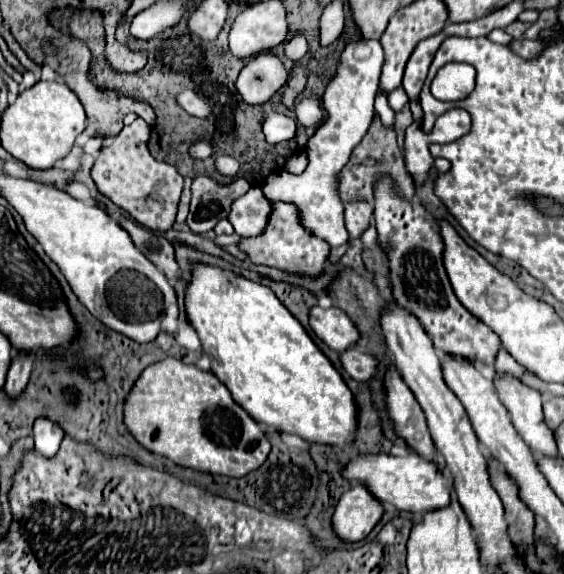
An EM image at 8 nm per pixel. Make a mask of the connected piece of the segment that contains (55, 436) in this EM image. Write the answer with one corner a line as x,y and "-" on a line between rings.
40,416
38,420
34,420
34,444
36,444
36,450
46,456
46,458
52,458
58,448
60,448
60,442
64,438
64,428
46,418
46,416

